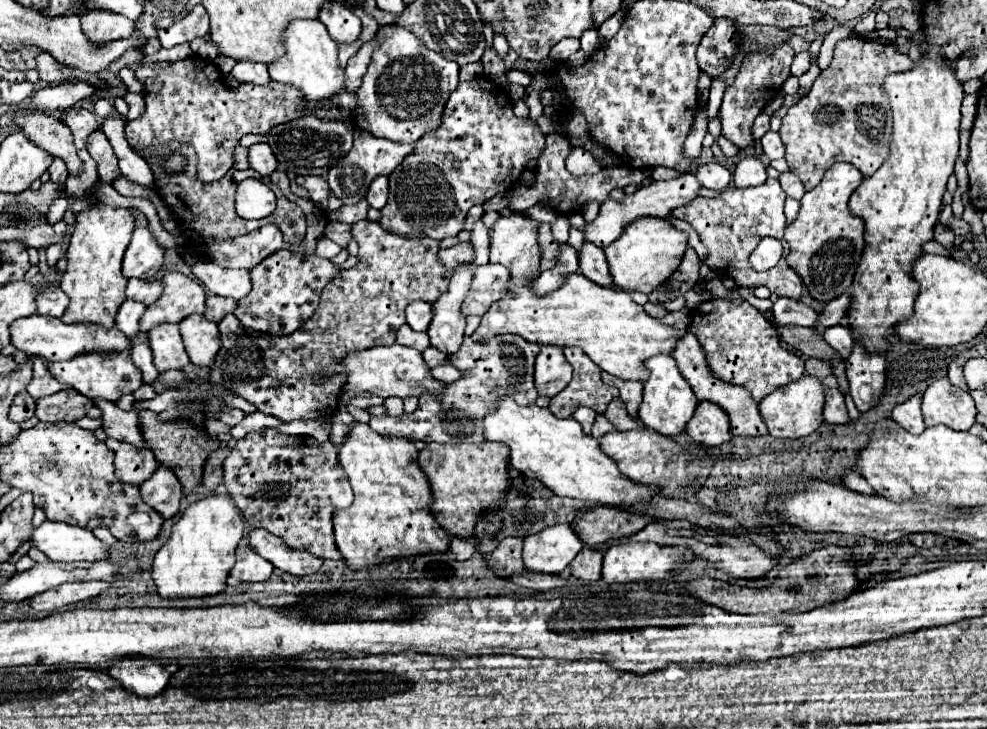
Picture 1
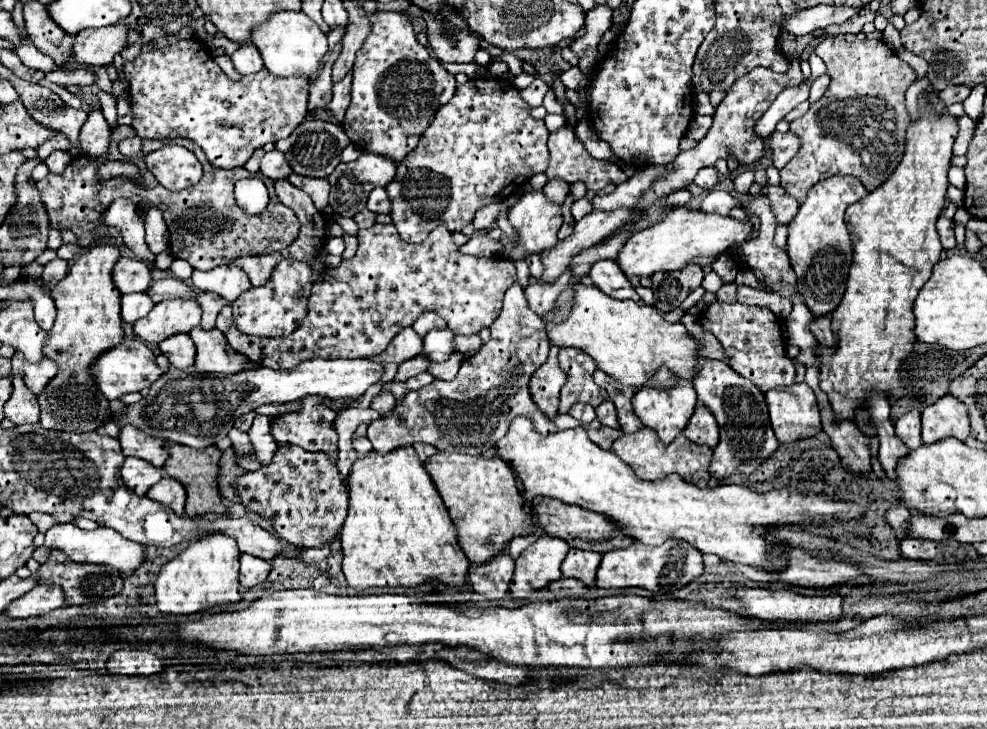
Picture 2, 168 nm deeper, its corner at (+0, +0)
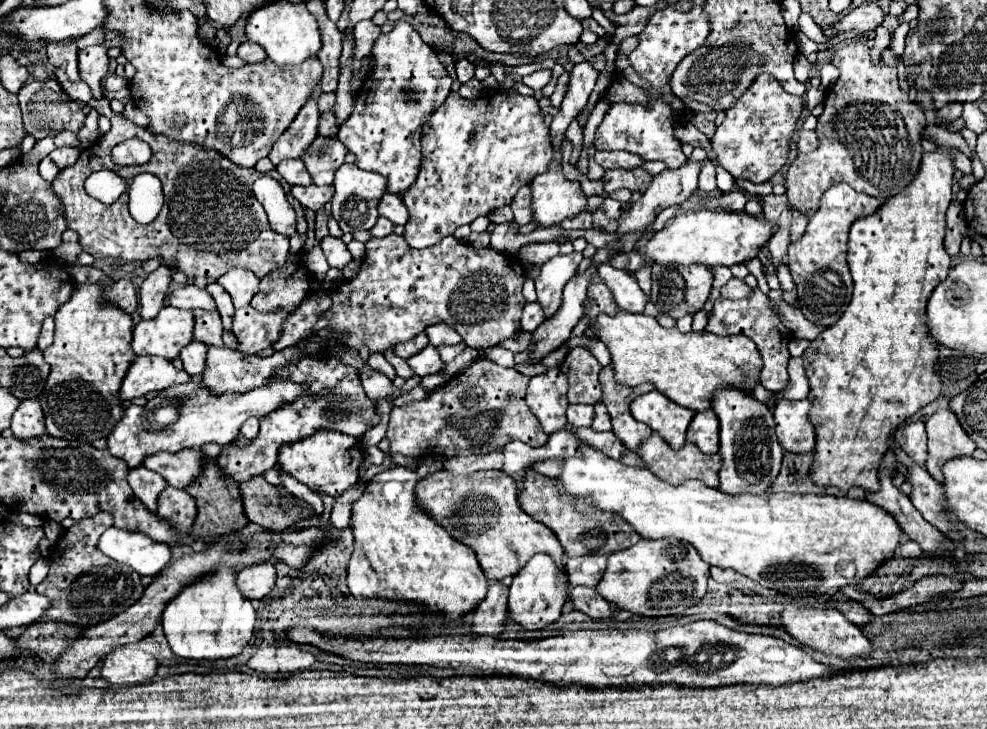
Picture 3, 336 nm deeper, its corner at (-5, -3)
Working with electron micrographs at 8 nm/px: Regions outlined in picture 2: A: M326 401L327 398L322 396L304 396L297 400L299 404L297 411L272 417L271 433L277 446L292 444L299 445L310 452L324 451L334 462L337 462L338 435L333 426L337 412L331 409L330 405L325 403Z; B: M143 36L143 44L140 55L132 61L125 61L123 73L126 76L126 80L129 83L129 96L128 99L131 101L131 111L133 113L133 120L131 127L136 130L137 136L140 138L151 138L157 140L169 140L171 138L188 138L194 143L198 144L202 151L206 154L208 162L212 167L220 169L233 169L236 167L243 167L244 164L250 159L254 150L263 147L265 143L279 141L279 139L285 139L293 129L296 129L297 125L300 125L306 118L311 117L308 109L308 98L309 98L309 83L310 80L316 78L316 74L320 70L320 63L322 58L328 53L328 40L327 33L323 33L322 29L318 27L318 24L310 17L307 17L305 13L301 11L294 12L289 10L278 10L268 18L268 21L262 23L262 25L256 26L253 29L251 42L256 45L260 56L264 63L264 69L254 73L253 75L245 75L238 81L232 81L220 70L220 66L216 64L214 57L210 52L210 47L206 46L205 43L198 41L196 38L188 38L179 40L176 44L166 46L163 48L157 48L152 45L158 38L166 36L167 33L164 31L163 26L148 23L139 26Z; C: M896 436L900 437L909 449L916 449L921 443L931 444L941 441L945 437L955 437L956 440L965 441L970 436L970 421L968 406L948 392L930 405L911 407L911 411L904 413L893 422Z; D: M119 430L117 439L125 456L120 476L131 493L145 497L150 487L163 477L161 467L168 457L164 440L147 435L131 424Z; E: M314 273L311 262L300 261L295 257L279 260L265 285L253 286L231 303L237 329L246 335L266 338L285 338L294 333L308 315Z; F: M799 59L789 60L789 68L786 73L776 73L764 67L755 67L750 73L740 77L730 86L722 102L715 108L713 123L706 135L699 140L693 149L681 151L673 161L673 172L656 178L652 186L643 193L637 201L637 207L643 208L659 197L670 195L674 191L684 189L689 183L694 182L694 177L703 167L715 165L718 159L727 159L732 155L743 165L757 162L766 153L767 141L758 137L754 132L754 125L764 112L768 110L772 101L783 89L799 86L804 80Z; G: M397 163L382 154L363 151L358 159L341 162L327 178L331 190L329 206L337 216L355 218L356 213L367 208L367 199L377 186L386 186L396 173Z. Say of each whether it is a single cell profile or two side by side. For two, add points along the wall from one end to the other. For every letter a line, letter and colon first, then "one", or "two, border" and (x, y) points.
A: one
B: two, border (265, 67), (275, 76), (303, 75), (309, 80)
C: two, border (922, 407), (920, 410), (920, 436), (923, 441)
D: two, border (125, 456), (133, 455), (143, 458), (148, 463), (160, 468)
E: one
F: one
G: one

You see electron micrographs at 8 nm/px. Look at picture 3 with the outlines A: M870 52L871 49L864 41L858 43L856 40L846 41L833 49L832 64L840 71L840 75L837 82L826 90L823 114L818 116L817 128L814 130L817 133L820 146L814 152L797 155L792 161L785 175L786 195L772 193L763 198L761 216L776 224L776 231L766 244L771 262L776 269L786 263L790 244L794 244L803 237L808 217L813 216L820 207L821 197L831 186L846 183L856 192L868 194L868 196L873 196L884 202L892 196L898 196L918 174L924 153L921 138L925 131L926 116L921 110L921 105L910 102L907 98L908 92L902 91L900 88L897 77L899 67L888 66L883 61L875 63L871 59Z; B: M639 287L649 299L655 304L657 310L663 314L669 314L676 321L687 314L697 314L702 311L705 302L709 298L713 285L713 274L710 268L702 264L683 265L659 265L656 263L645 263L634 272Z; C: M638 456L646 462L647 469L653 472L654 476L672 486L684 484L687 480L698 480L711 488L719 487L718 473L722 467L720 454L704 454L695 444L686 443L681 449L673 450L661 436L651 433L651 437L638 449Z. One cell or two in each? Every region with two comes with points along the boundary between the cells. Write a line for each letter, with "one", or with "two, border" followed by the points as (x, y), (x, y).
A: two, border (786, 194), (788, 201), (808, 216)
B: two, border (651, 264), (651, 280), (649, 295)
C: one

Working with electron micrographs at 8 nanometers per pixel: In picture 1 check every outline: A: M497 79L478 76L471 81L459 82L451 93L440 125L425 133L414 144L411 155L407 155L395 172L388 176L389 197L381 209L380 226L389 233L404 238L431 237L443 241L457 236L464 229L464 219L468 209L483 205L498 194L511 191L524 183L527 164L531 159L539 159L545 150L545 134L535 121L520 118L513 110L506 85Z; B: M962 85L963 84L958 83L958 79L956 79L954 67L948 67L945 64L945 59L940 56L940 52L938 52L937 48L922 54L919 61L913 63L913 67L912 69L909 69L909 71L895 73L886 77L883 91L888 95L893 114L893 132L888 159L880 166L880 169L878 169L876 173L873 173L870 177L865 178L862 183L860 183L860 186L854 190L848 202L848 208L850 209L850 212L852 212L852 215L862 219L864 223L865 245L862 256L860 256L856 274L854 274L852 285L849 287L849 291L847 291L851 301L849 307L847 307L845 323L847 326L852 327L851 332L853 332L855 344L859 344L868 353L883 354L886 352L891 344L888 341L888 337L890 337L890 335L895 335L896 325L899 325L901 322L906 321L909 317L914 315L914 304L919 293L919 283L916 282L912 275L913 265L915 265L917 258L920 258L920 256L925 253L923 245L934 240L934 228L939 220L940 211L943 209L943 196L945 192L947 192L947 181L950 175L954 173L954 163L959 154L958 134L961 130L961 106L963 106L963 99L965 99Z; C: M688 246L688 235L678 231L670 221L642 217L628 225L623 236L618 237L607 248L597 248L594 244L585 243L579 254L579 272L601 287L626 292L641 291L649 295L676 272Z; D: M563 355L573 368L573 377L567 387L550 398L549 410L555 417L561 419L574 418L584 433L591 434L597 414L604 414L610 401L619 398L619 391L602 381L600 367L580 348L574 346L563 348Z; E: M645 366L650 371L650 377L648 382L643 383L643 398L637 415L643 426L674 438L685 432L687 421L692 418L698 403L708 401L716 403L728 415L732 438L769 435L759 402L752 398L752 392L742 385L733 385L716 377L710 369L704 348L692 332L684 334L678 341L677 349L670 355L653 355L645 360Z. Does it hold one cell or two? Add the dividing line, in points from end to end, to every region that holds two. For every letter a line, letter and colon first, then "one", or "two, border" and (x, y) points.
A: one
B: one
C: two, border (603, 248), (609, 274), (615, 287)
D: two, border (596, 414), (589, 406), (580, 406), (571, 416)
E: two, border (671, 353), (679, 372), (689, 384), (698, 402)

